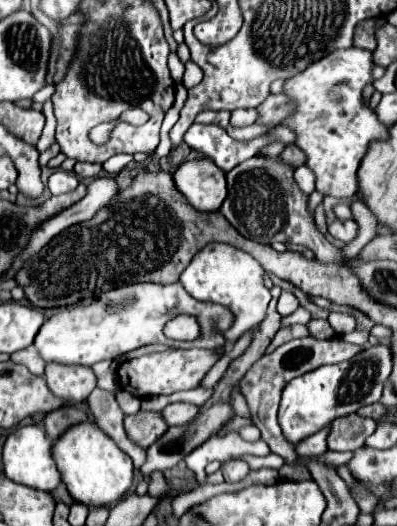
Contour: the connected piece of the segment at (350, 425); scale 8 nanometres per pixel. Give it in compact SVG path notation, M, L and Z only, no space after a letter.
M357 414L341 416L339 420L333 420L329 436L327 436L327 448L329 450L353 450L361 448L365 444L365 438L375 432L377 424L371 418L363 418Z

